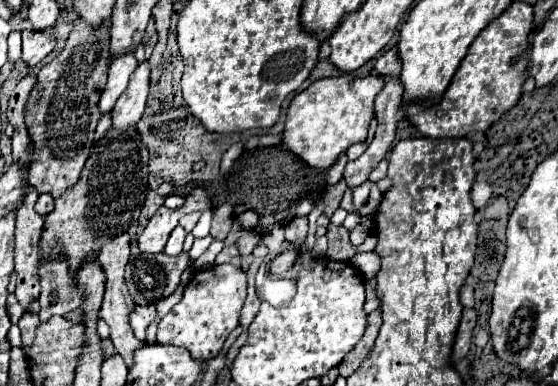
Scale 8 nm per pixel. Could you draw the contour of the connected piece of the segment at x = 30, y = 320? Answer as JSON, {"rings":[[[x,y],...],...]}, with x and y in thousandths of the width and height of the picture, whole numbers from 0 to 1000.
{"rings":[[[43,811],[39,821],[36,821],[36,832],[32,832],[32,847],[36,847],[36,858],[39,858],[39,883],[43,883],[43,894],[54,894],[57,889],[57,878],[61,878],[61,858],[65,858],[65,847],[68,847],[68,816],[65,811]]]}

